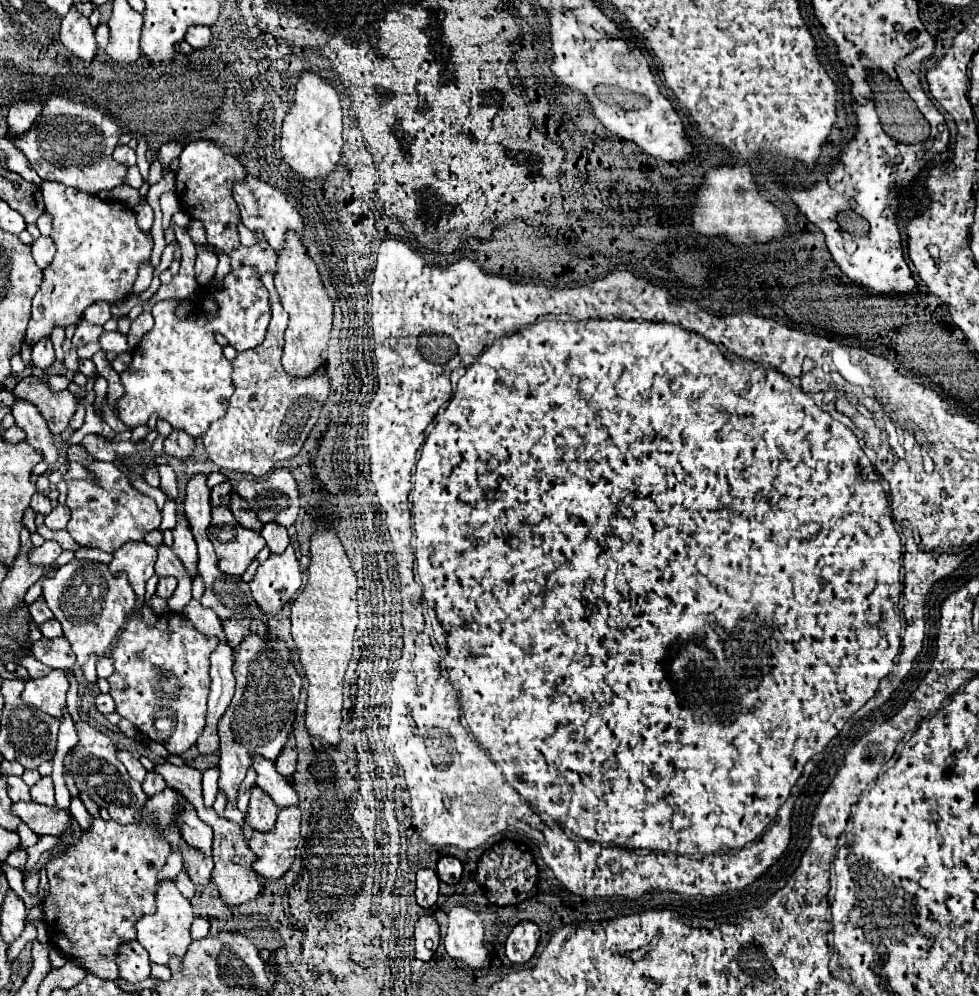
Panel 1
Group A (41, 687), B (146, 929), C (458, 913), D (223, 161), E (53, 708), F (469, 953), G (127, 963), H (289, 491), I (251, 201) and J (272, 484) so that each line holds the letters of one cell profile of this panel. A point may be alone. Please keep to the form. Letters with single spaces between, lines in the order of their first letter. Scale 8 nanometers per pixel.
A E
B
C F
D
G
H J
I

